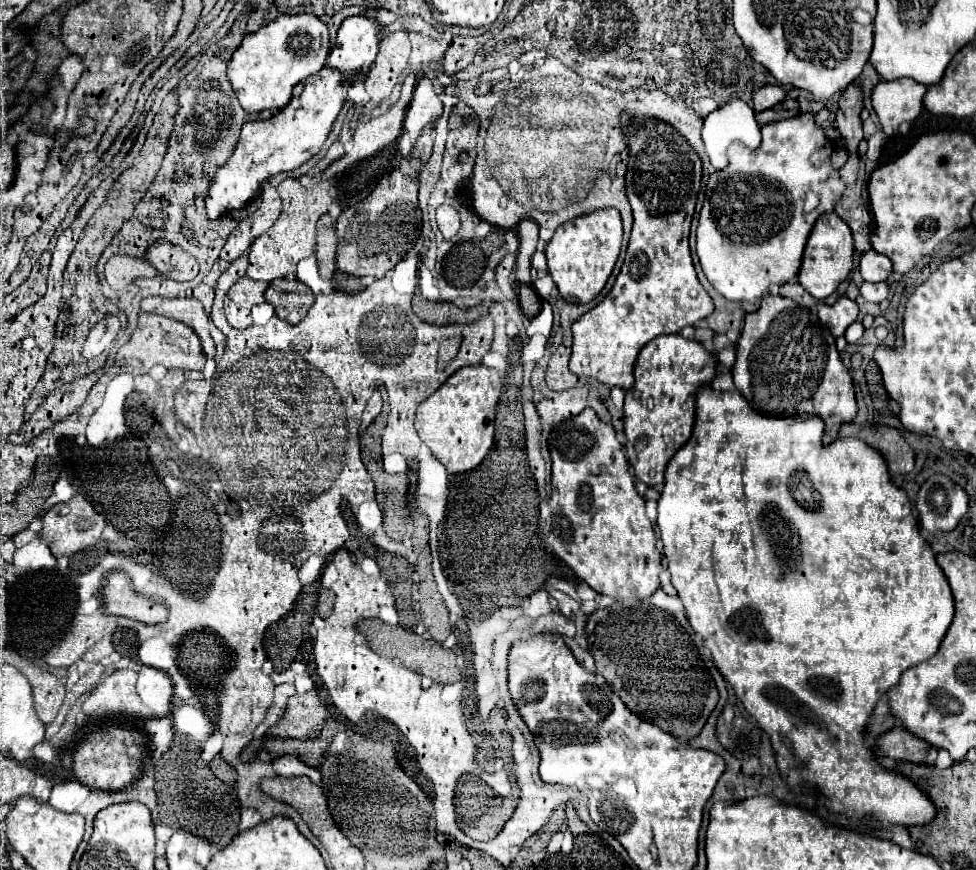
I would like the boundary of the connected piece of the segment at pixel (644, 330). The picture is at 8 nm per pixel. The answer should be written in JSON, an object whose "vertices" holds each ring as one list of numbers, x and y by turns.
{"vertices":[[621,111,619,115,623,135,627,139,629,149,633,151,633,157,627,161,627,197,633,209,633,231,631,241,627,249,625,263,621,267,621,273,609,291,609,295,591,311,581,315,573,323,573,355,569,361,569,369,577,375,593,377,601,383,611,383,629,389,633,385,633,365,639,355,639,351,655,337,659,335,671,335,681,331,687,325,695,325,697,321,709,317,713,313,713,299,703,289,703,285,697,279,691,251,689,251,689,229,691,219,695,213,697,195,701,189,701,159,697,151,689,153,689,147,667,147,667,143,685,143,689,141,679,135,669,123,647,119,639,127,631,127,631,115,627,111]]}

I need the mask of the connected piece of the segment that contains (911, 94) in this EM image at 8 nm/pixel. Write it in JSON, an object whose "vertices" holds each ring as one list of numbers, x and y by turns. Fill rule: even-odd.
{"vertices":[[907,77,879,81,871,91,873,109,887,135,895,135,903,121,913,121,923,111,925,87]]}

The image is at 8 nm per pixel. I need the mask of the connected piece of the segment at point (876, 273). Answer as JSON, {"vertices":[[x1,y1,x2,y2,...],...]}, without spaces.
{"vertices":[[869,249,867,253,863,253,861,257,861,265,859,265,859,271,861,271,861,277,869,283,879,283,879,281,885,281,893,269,891,269,891,261,889,257]]}

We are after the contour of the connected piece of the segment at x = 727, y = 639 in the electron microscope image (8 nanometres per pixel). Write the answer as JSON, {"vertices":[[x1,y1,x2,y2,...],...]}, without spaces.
{"vertices":[[709,385,697,389,693,435,667,463,665,487,657,501,657,527,661,529,667,569,691,627,703,637,703,645,711,651,717,669,733,685,735,695,743,701,749,715,757,719,771,737,779,769,795,793,801,793,801,785,809,783,827,799,829,809,847,815,853,825,861,825,865,815,901,827,925,825,935,817,935,805,931,805,931,799,925,793,919,793,911,781,877,765,875,749,865,745,865,723,877,701,899,683,905,669,923,663,937,653,941,637,947,633,953,619,951,589,935,561,935,553,921,537,913,505,907,495,891,483,883,457,859,439,835,439,829,445,821,445,821,429,823,421,817,417,795,415,773,419,759,415,747,405,739,391,713,391]]}

